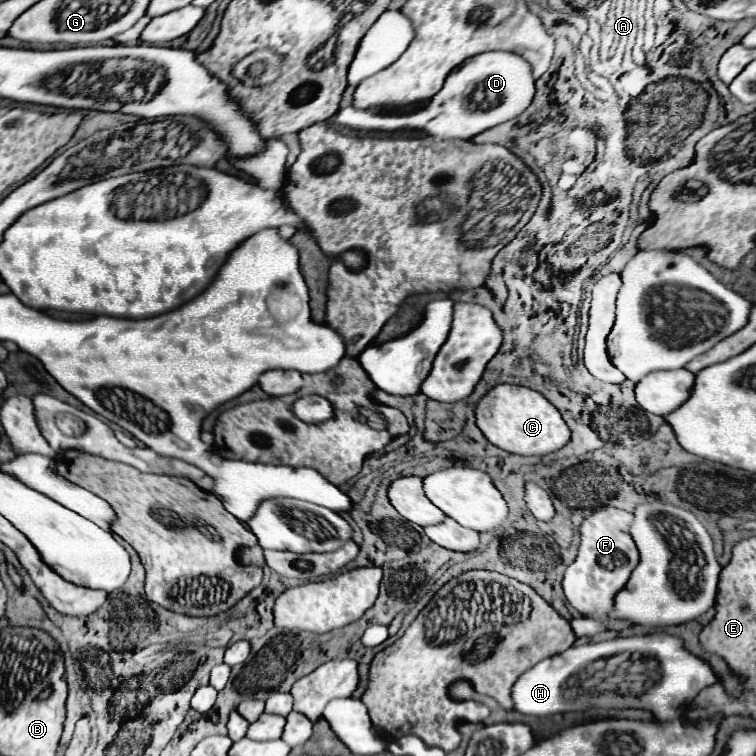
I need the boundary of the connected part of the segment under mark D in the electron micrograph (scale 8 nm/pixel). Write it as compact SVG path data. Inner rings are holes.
M487 51L467 59L461 67L453 69L445 79L443 89L431 99L429 107L409 115L377 115L369 109L345 107L335 115L335 123L355 131L397 131L397 129L421 129L433 137L441 139L473 139L475 135L515 119L521 115L535 95L535 81L531 77L531 65L515 55L505 51Z

